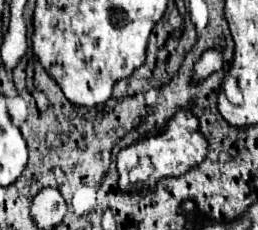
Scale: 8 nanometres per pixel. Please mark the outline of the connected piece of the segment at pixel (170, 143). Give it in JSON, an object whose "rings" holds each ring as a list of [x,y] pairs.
{"rings":[[[185,106],[181,108],[169,122],[167,122],[167,128],[163,134],[155,136],[155,138],[147,138],[135,146],[129,146],[125,150],[119,152],[117,156],[117,168],[119,168],[119,182],[129,182],[129,172],[137,166],[137,162],[141,158],[149,158],[151,164],[153,164],[153,174],[150,175],[147,181],[147,187],[157,183],[159,178],[163,176],[181,176],[185,170],[197,166],[203,162],[207,154],[207,142],[205,138],[201,136],[199,132],[199,126],[197,126],[197,118],[193,118],[191,114],[191,108]]]}

